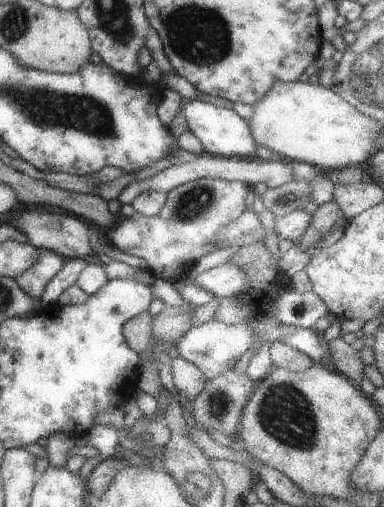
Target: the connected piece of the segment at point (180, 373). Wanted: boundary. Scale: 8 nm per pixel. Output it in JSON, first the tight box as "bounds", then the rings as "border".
{"bounds":[169,358,205,400],"border":[[[173,358],[169,363],[171,371],[171,381],[177,391],[177,398],[181,396],[193,400],[194,397],[203,389],[205,382],[204,375],[193,365],[181,358]]]}

